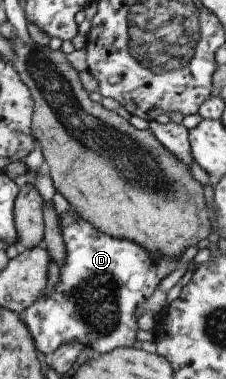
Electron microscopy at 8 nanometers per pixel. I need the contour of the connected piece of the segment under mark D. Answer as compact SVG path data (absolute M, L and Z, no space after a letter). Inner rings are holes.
M68 211L59 216L58 227L65 246L65 262L59 268L57 284L55 288L44 292L29 308L25 308L21 314L18 314L23 326L31 334L37 352L48 355L61 344L69 344L69 342L79 342L83 348L93 350L96 355L111 352L117 347L132 347L138 330L135 310L139 308L139 304L147 300L166 274L170 274L175 269L179 256L177 258L159 256L153 260L149 252L139 244L125 238L101 237L87 220L77 218L75 214Z

